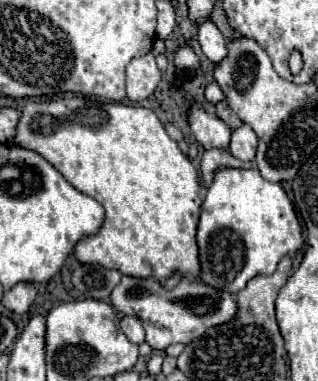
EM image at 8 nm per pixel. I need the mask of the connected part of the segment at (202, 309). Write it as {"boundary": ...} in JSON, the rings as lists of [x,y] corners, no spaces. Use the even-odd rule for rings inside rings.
{"boundary":[[[122,276],[120,284],[110,294],[112,306],[130,316],[136,314],[142,320],[146,330],[146,342],[154,350],[166,350],[172,344],[188,344],[194,338],[206,334],[206,330],[216,328],[234,320],[238,314],[236,296],[224,290],[216,290],[206,282],[194,282],[190,278],[182,278],[174,290],[164,290],[164,286],[152,278],[128,278]]]}

